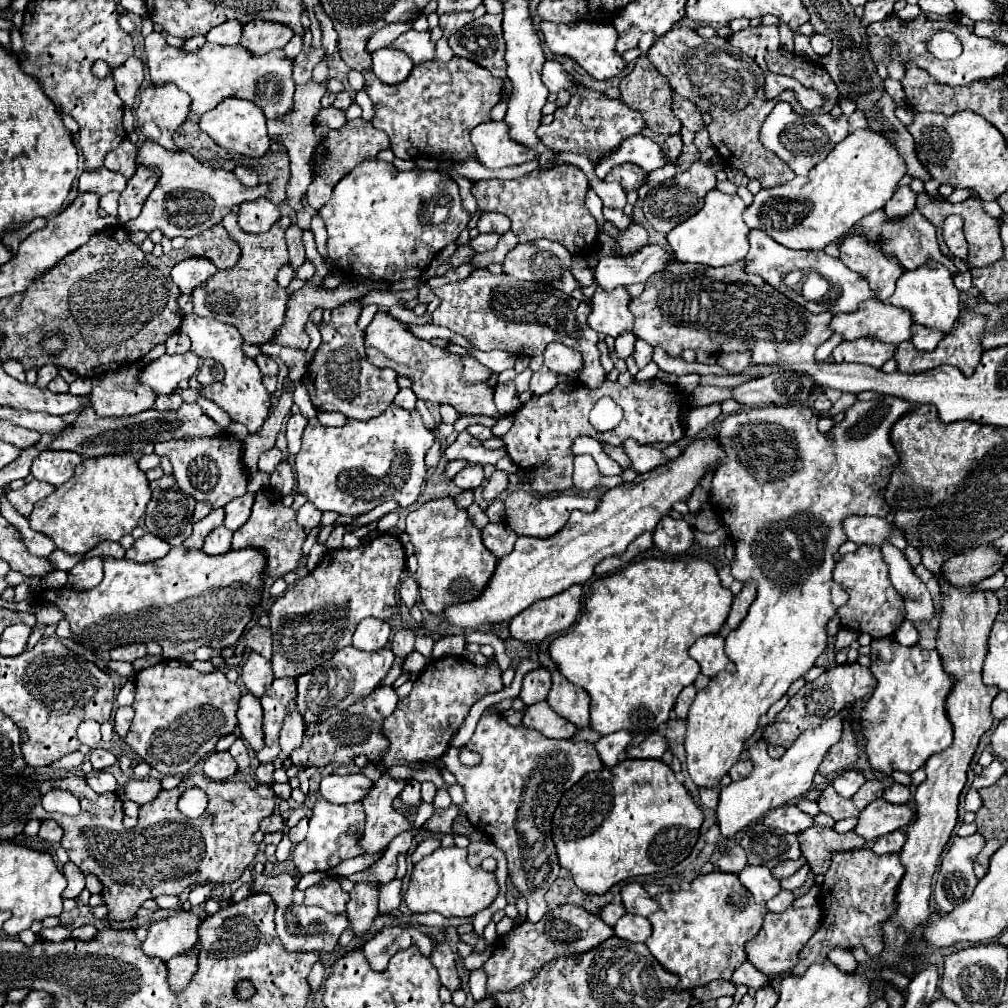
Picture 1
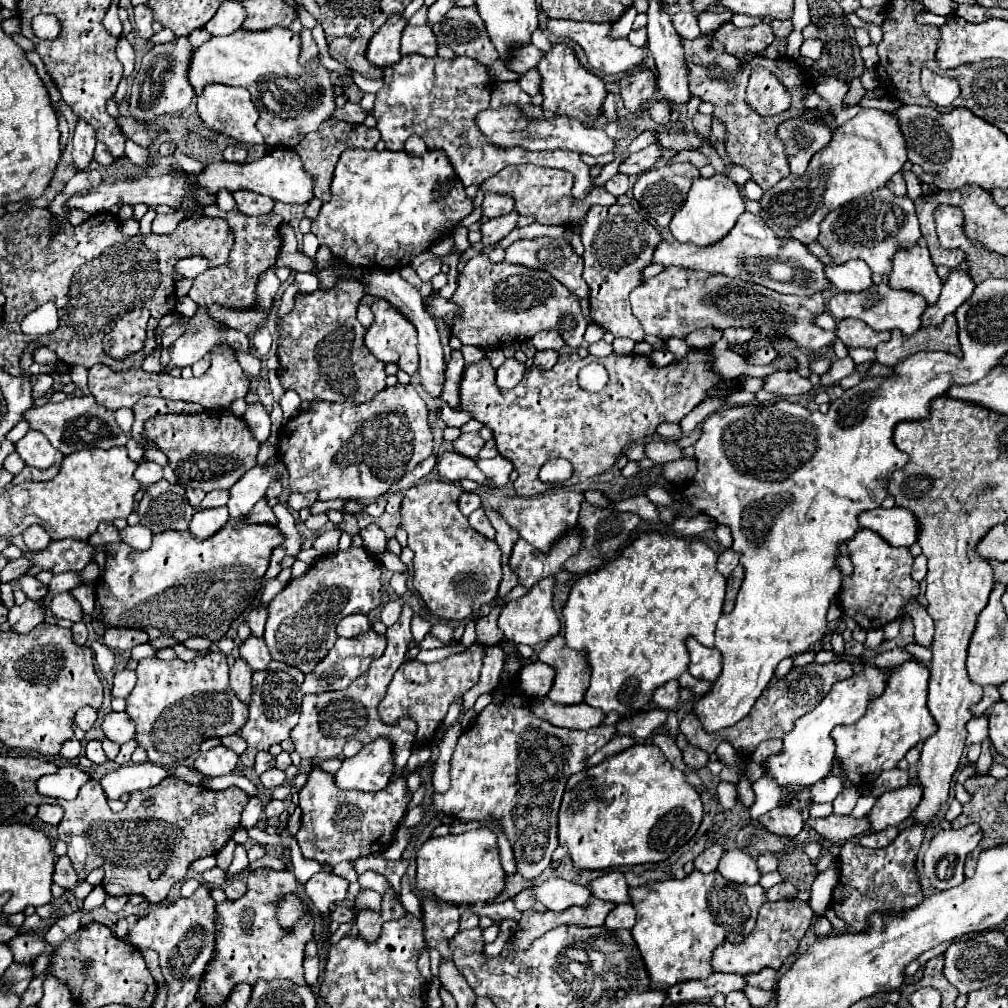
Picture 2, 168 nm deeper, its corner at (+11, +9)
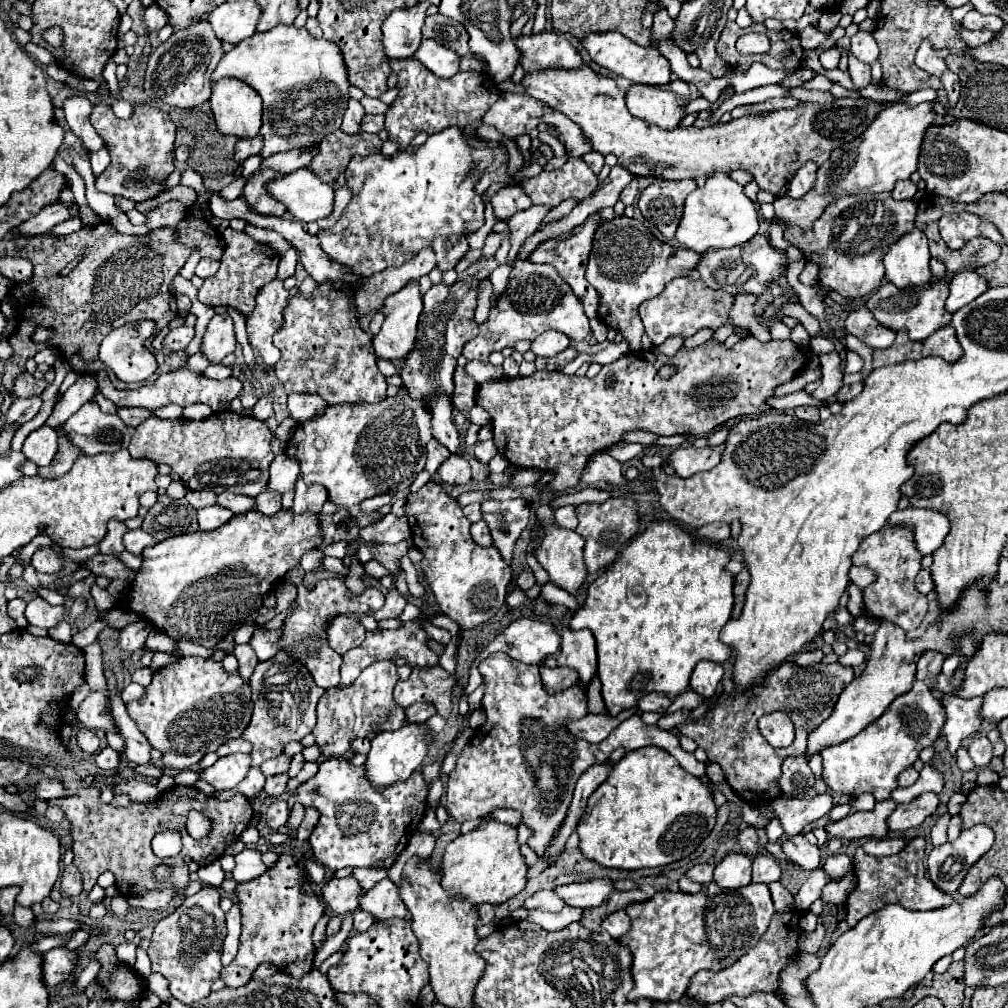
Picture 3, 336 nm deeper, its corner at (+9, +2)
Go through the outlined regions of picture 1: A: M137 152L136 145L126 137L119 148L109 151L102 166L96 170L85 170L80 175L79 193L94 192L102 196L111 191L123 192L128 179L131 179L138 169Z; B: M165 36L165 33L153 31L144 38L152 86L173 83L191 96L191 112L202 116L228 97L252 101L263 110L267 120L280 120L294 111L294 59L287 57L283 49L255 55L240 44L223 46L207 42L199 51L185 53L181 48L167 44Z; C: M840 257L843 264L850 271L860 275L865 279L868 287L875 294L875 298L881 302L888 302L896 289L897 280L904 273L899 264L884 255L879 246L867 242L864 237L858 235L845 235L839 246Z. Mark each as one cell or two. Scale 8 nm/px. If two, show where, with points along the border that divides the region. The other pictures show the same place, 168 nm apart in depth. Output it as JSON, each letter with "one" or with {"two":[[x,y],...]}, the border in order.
{"A":{"two":[[102,165],[120,173],[127,180]]},"B":"one","C":"one"}

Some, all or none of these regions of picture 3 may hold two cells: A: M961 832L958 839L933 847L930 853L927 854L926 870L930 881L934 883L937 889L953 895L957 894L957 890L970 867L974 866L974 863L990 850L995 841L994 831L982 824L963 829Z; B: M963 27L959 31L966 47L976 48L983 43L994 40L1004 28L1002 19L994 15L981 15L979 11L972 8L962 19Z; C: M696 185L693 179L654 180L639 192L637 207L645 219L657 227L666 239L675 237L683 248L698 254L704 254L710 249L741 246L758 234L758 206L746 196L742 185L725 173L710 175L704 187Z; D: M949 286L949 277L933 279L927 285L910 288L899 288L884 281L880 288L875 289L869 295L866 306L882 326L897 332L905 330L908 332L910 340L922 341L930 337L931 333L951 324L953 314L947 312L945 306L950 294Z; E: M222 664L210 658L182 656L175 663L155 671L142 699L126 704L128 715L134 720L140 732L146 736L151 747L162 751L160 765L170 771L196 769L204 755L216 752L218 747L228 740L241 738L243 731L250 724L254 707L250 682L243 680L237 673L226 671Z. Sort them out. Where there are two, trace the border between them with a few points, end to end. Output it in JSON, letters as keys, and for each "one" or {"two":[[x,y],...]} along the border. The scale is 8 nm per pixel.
{"A":"one","B":{"two":[[963,27],[981,29],[999,30]]},"C":{"two":[[697,187],[683,203],[680,220],[674,233],[675,236]]},"D":"one","E":"one"}

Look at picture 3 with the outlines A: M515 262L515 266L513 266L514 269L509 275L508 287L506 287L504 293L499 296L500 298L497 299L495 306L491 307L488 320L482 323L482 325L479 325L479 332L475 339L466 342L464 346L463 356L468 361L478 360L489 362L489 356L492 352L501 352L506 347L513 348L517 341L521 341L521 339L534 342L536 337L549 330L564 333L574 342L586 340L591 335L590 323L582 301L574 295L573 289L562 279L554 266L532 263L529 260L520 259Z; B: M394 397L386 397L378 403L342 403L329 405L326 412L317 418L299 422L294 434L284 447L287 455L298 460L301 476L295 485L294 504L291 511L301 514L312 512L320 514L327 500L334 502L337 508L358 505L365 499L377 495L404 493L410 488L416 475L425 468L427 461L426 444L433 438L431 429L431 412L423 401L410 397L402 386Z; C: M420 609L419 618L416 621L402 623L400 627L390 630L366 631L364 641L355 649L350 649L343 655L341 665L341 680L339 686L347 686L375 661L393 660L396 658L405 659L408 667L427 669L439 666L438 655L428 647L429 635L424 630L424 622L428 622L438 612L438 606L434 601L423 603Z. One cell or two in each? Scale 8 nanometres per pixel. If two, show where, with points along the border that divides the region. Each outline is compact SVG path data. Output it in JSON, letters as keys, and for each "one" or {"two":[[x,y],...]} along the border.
{"A":"one","B":{"two":[[301,475],[308,484],[313,482],[321,484],[326,489],[329,498]]},"C":"one"}

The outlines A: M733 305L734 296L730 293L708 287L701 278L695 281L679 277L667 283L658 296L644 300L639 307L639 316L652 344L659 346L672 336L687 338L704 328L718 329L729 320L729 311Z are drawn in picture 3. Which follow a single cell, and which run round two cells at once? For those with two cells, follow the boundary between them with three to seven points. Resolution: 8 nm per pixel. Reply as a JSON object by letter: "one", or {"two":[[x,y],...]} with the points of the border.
{"A":"one"}

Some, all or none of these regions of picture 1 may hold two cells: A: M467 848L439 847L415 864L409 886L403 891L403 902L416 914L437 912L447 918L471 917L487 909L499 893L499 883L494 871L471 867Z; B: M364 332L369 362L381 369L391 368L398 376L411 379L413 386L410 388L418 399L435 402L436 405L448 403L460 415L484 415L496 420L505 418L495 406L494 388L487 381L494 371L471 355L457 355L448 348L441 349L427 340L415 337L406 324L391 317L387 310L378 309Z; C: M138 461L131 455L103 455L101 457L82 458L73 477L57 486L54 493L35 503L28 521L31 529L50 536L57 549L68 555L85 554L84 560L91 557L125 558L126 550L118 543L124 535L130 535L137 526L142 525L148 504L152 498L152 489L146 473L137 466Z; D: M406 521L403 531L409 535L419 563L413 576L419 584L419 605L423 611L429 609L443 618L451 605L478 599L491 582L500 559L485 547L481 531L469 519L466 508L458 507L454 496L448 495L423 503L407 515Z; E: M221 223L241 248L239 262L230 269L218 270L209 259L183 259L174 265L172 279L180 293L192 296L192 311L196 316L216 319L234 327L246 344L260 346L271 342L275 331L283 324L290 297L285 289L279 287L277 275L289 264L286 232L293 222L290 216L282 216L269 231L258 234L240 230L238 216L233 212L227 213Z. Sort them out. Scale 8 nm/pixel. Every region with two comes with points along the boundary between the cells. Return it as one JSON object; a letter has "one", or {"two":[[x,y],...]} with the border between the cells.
{"A":"one","B":"one","C":{"two":[[117,542],[115,540],[102,540],[84,553]]},"D":"one","E":{"two":[[218,270],[199,284],[190,294]]}}

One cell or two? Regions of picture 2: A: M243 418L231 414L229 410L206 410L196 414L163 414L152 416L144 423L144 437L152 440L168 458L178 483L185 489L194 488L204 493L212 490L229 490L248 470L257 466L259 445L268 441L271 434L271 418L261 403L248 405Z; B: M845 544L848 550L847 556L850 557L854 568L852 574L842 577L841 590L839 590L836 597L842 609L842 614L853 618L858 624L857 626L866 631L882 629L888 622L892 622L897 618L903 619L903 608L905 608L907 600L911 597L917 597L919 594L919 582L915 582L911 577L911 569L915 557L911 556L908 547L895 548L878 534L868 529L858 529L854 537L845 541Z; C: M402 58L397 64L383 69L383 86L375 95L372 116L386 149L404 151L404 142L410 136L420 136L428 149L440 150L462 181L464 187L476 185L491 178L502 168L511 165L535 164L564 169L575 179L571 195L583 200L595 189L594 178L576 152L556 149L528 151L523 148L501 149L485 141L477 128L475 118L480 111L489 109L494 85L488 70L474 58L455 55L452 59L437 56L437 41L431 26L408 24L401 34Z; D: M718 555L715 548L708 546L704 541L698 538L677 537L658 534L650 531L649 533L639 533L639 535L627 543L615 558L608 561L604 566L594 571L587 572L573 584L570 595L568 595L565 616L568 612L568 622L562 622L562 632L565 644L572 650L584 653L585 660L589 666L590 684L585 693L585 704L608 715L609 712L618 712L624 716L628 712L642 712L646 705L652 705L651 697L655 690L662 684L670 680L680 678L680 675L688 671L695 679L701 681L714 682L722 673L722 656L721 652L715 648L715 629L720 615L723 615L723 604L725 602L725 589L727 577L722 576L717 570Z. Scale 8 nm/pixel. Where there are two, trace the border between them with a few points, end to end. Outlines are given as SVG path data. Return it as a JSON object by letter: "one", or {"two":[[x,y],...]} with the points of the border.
{"A":{"two":[[243,418],[249,432],[259,444]]},"B":"one","C":{"two":[[403,55],[410,53],[420,53],[425,56],[436,55]]},"D":{"two":[[714,647],[702,644],[691,635],[684,642],[688,653],[687,670]]}}

